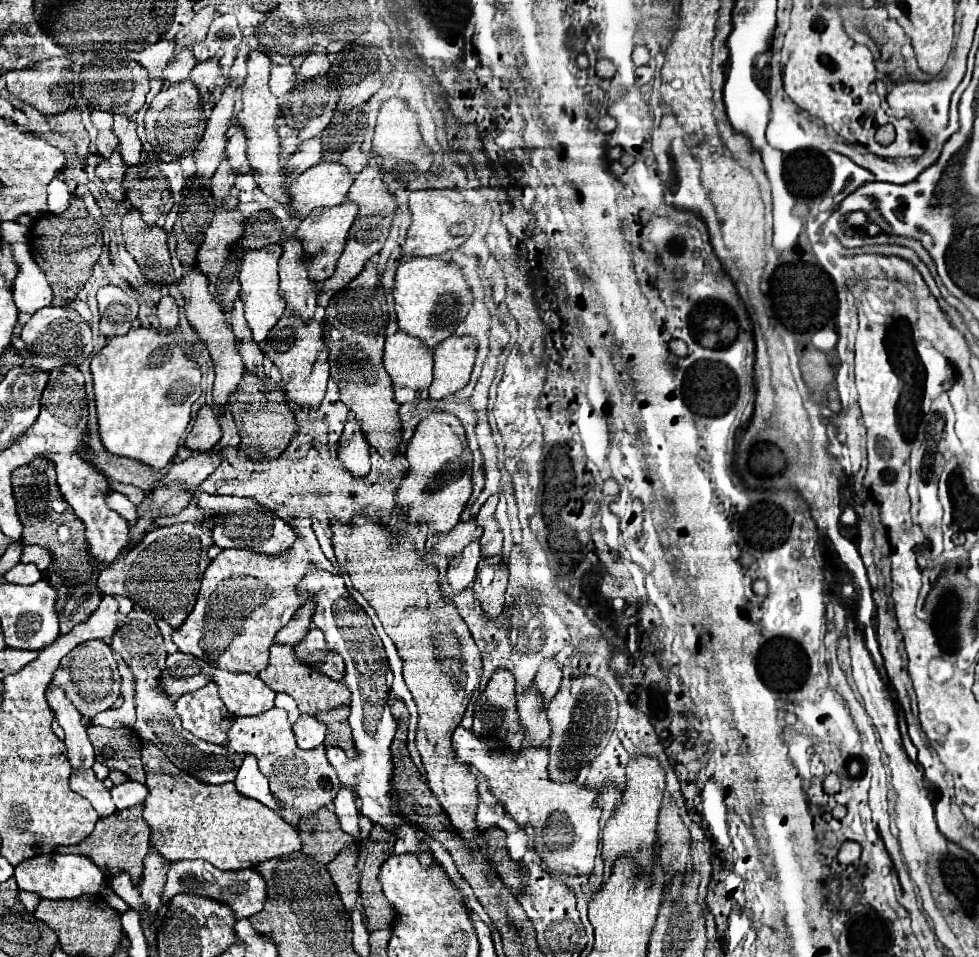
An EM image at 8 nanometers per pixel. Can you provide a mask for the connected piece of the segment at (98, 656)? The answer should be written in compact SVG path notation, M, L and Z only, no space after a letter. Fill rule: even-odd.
M86 641L78 645L74 651L70 651L70 655L66 655L66 659L62 659L56 675L58 679L52 679L50 687L62 687L86 723L90 723L96 713L110 709L120 697L120 673L112 649L104 641ZM60 675L64 679L60 679Z

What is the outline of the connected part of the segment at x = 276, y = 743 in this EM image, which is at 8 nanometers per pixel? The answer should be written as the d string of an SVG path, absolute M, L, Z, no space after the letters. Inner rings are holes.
M272 707L260 715L236 717L232 727L228 729L228 739L228 751L244 755L252 753L258 759L262 775L266 775L270 781L272 795L286 811L286 815L282 817L286 823L292 823L290 815L294 815L294 811L298 811L302 819L304 815L320 811L322 807L332 807L332 801L340 791L340 781L336 777L334 767L326 759L326 747L320 745L308 751L300 749L296 745L284 709Z

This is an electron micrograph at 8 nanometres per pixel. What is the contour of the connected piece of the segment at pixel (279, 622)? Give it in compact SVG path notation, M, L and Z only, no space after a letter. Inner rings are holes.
M294 519L290 523L298 535L298 541L294 543L294 549L284 555L268 557L268 555L258 555L246 549L224 549L216 559L210 561L204 577L202 577L202 587L194 605L194 611L188 615L184 625L172 633L172 641L178 645L182 653L196 655L198 659L204 659L206 663L218 667L218 669L228 669L228 671L238 671L238 673L250 673L258 675L266 665L268 665L268 649L274 643L274 635L280 627L284 627L294 611L304 603L306 595L296 593L296 585L306 573L306 567L314 563L318 569L338 573L332 563L326 559L322 553L316 535L310 527L310 519Z

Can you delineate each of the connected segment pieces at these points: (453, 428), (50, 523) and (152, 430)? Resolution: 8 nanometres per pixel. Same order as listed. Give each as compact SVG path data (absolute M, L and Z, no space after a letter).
M436 411L418 423L408 445L406 459L410 467L396 489L396 505L406 509L408 523L428 527L432 533L446 533L460 521L460 513L472 493L472 455L466 447L464 429L452 413Z
M34 459L32 463L18 467L12 473L12 485L14 485L14 499L16 499L16 513L24 525L20 541L24 545L40 545L54 555L50 567L42 573L42 579L50 587L56 589L56 613L60 619L60 635L66 635L74 625L84 623L100 605L102 593L98 593L98 575L104 571L104 567L110 567L110 563L94 563L94 557L90 555L90 547L86 543L84 535L84 523L78 521L74 515L74 509L62 499L58 485L56 485L56 473L54 463L46 459Z
M136 327L130 329L124 337L110 339L106 347L92 357L90 371L94 381L99 436L108 453L136 459L154 467L166 467L180 445L182 433L188 427L190 407L200 397L198 365L192 359L186 359L172 335L160 333L156 329Z

